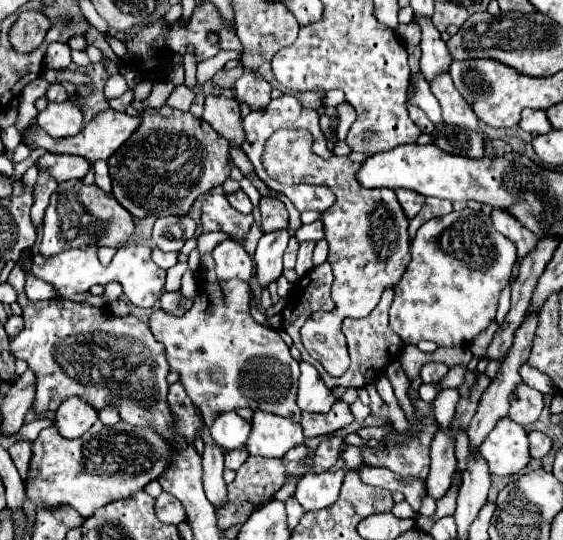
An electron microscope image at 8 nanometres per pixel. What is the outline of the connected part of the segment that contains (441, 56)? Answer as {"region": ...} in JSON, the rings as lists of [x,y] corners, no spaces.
{"region":[[[414,19],[414,23],[420,25],[422,39],[422,57],[420,57],[420,71],[426,77],[426,81],[432,81],[440,71],[448,71],[452,57],[448,53],[446,43],[440,39],[440,31],[432,25],[430,19]]]}

